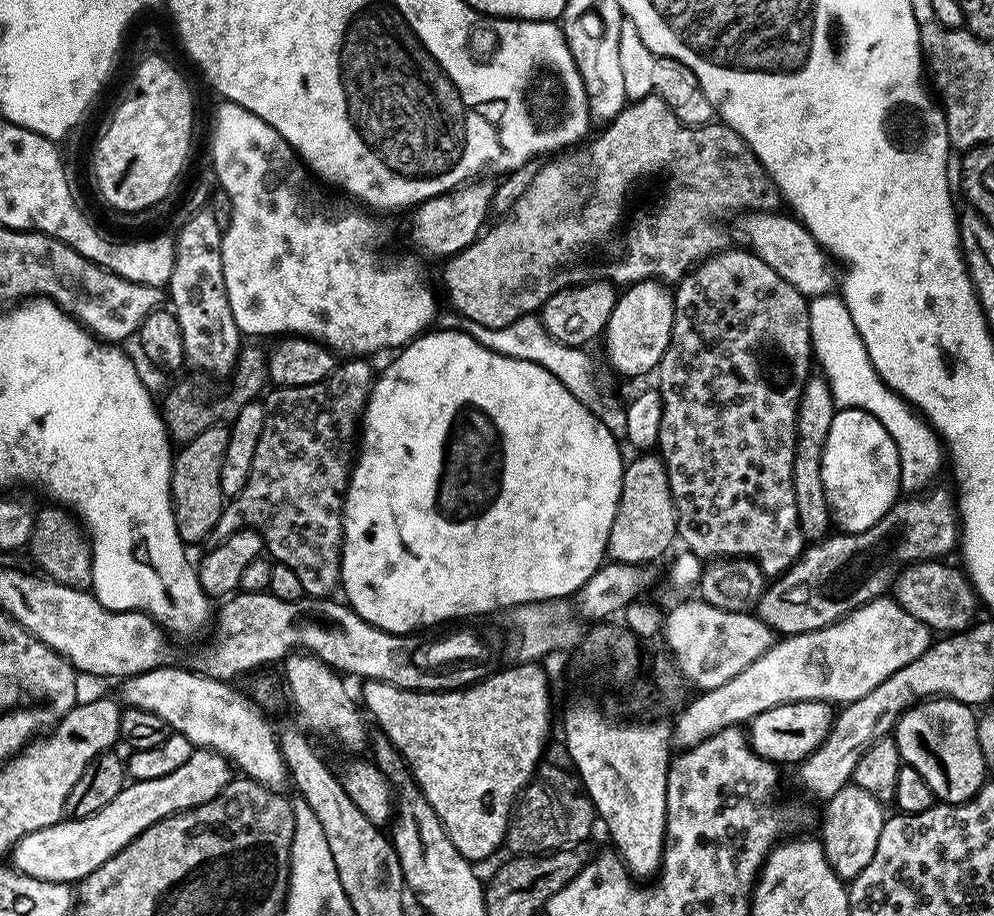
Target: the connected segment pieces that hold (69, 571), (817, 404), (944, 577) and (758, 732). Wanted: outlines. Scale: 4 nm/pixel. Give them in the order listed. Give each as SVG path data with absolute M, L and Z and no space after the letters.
M48 506L40 508L36 513L34 530L30 534L27 555L32 555L32 560L41 568L47 579L58 582L62 586L70 586L74 590L89 591L94 578L92 565L92 542L87 531L79 519L69 509L63 506Z
M813 375L806 382L798 406L796 453L794 454L794 502L798 506L800 529L805 541L808 542L819 542L825 539L834 524L832 514L828 511L826 490L822 486L822 454L826 446L826 434L830 434L830 422L835 418L837 411L828 381L823 375Z
M943 559L920 560L900 571L890 592L897 604L936 634L965 631L977 619L978 597L971 580L959 567L951 568Z
M824 700L784 703L758 714L748 724L749 744L760 757L775 764L799 764L828 737L835 720L835 707Z

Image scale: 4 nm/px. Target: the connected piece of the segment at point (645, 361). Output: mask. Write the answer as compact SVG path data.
M643 280L625 287L619 293L602 333L604 352L614 371L621 372L624 376L644 376L647 372L655 373L659 369L660 359L670 346L676 313L673 293L664 288L667 287L661 281Z

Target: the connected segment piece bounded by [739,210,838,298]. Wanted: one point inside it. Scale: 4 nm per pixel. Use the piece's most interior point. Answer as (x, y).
(782, 242)

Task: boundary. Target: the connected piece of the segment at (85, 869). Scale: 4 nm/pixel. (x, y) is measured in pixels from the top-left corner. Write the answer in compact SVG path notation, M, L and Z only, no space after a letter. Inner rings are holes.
M196 748L192 757L183 766L178 766L178 770L174 770L174 774L166 774L162 778L132 780L125 783L122 791L114 794L111 802L106 802L106 806L102 806L102 810L98 810L98 814L90 814L86 818L77 820L65 818L54 826L46 826L42 830L36 830L34 834L28 834L12 849L10 853L11 867L15 868L17 872L28 874L30 878L42 878L42 882L75 885L90 874L94 874L94 870L98 870L98 866L110 862L110 858L114 858L114 854L118 854L129 842L138 838L138 834L142 834L147 828L154 826L162 818L172 816L175 812L185 812L210 802L232 779L234 779L234 768L225 756L219 756L211 748Z

